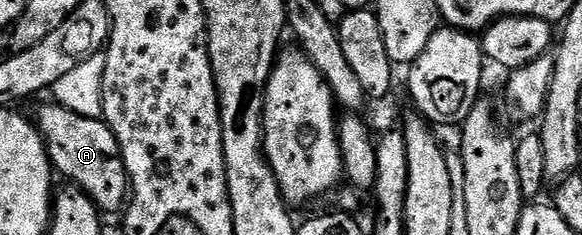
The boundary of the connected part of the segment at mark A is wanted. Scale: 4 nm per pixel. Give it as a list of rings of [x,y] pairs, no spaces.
[[[49,104],[39,107],[36,124],[51,166],[74,184],[71,186],[91,197],[103,214],[114,213],[118,208],[119,212],[128,201],[128,182],[116,135],[97,117],[76,115],[76,111],[68,111],[63,105]]]

